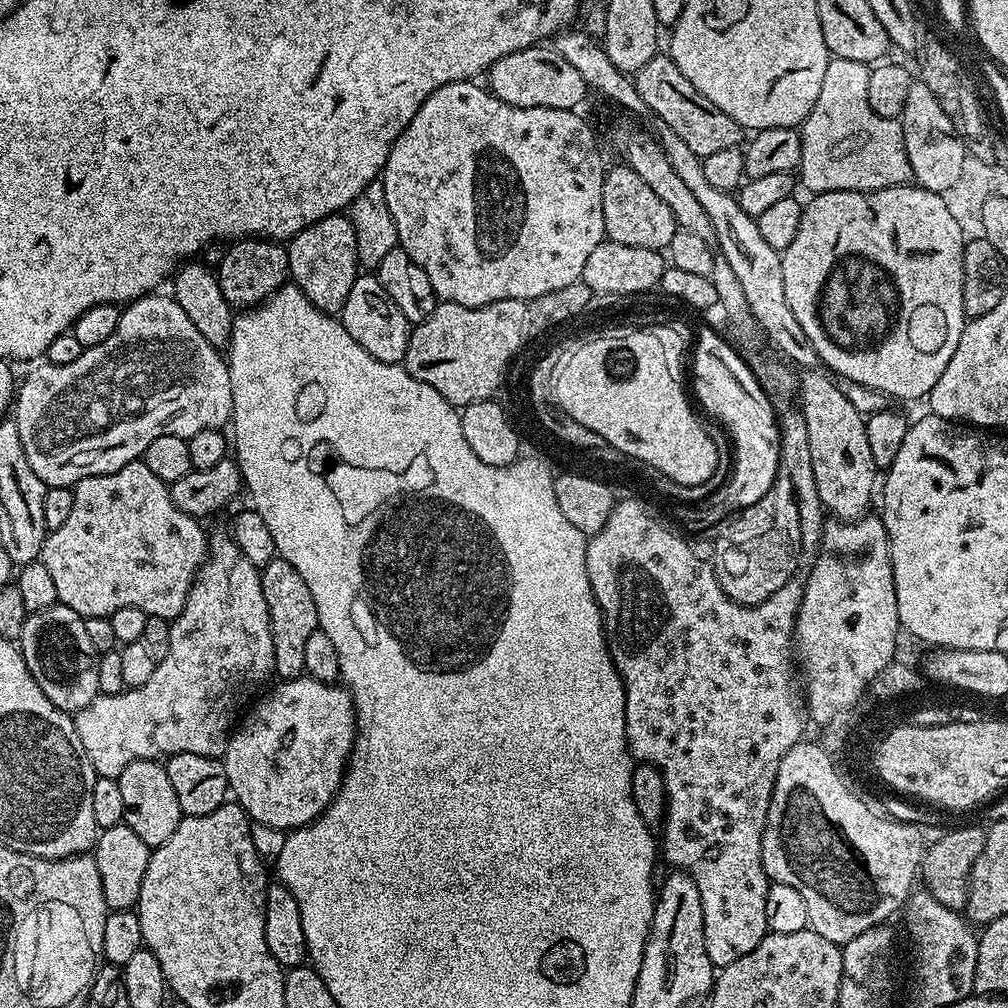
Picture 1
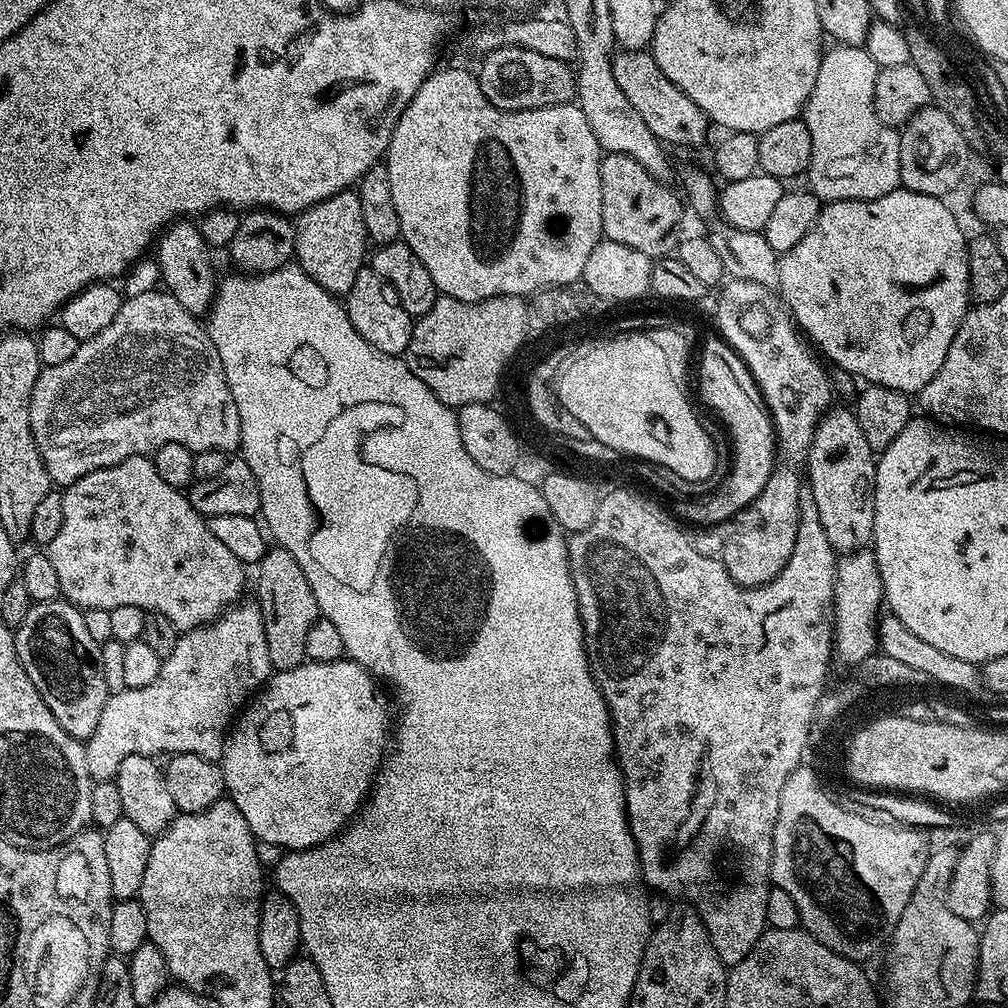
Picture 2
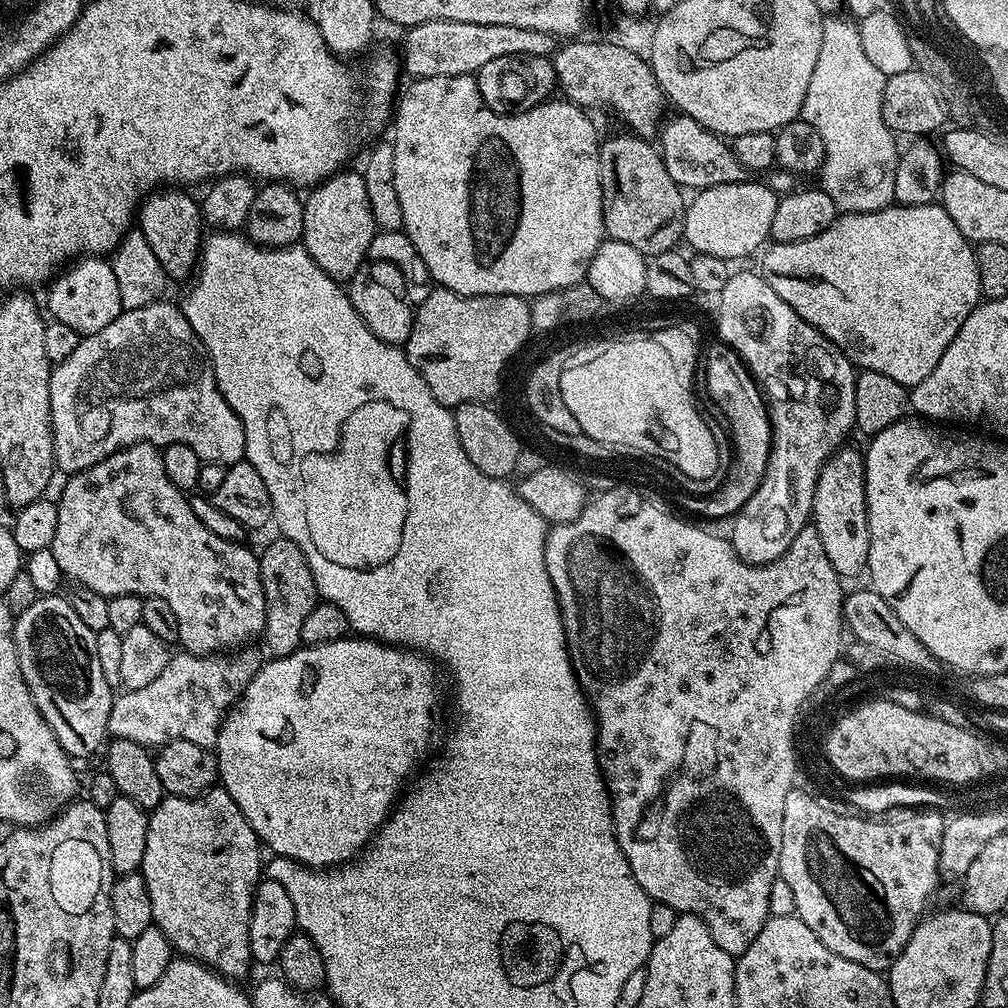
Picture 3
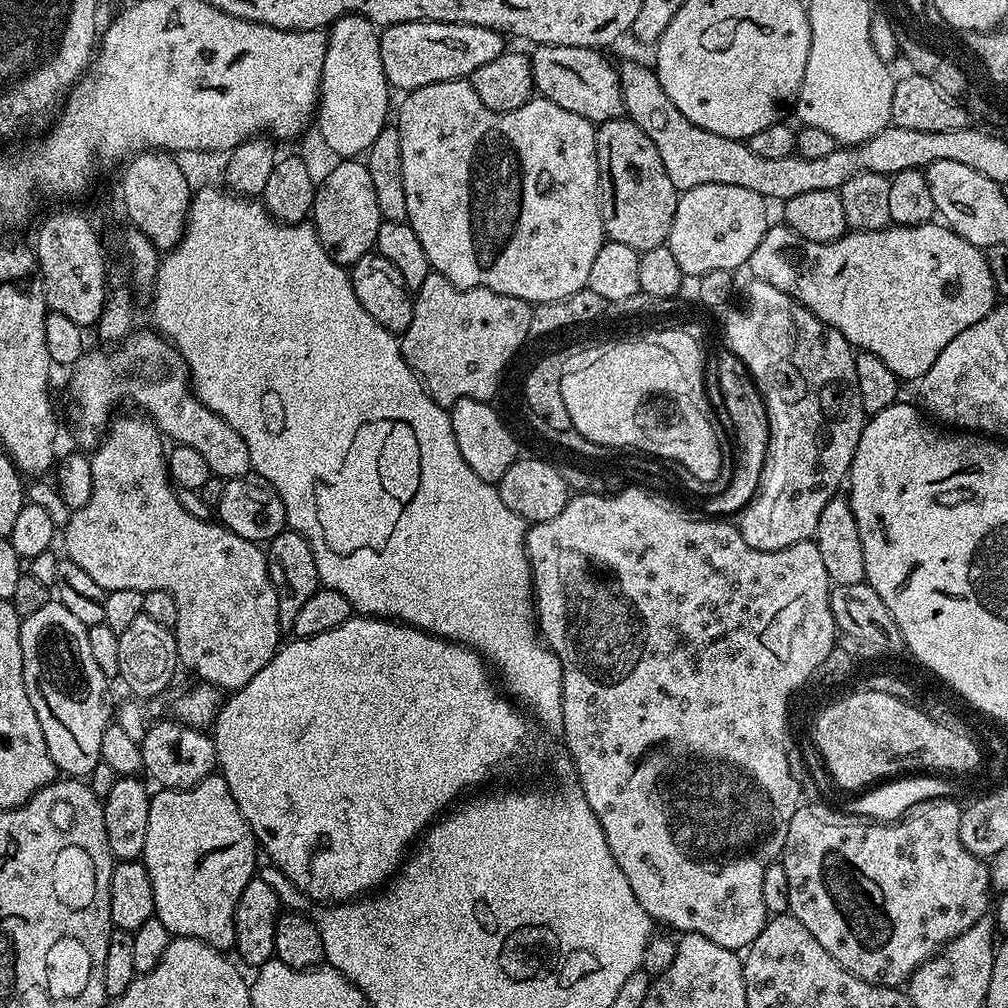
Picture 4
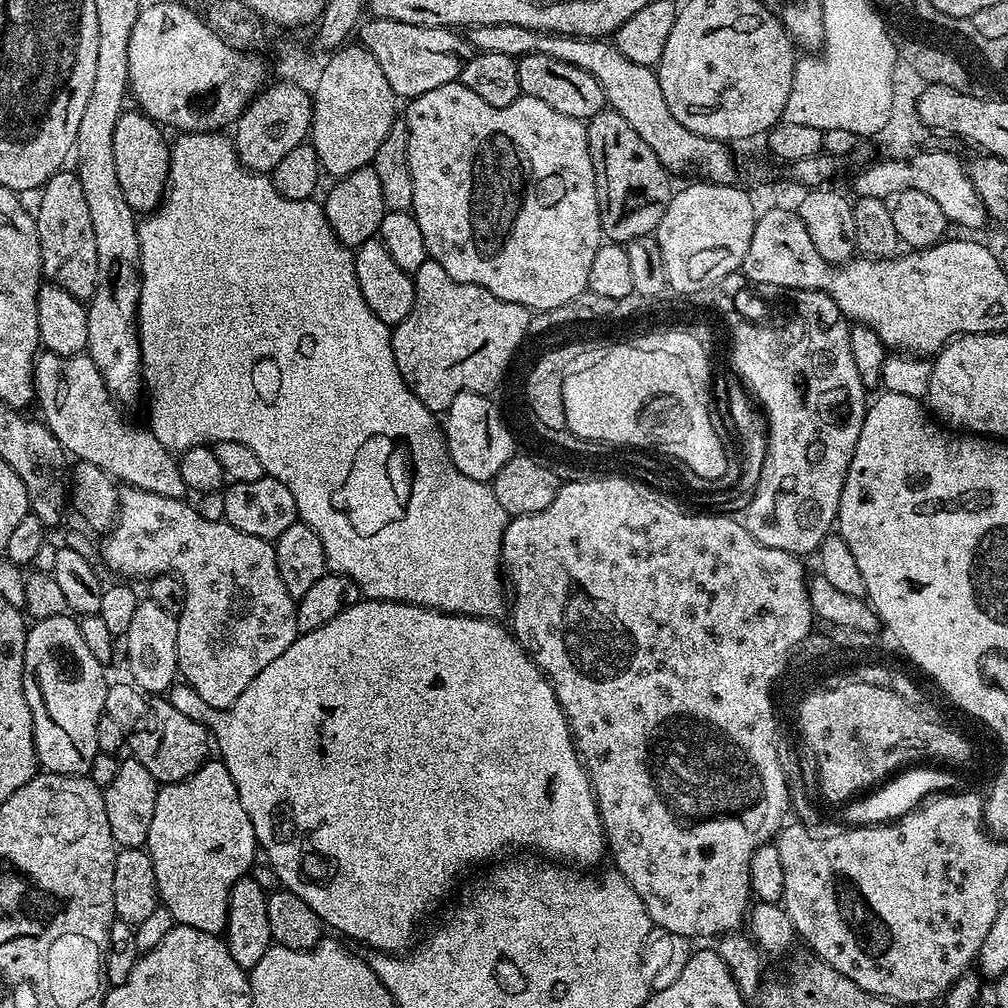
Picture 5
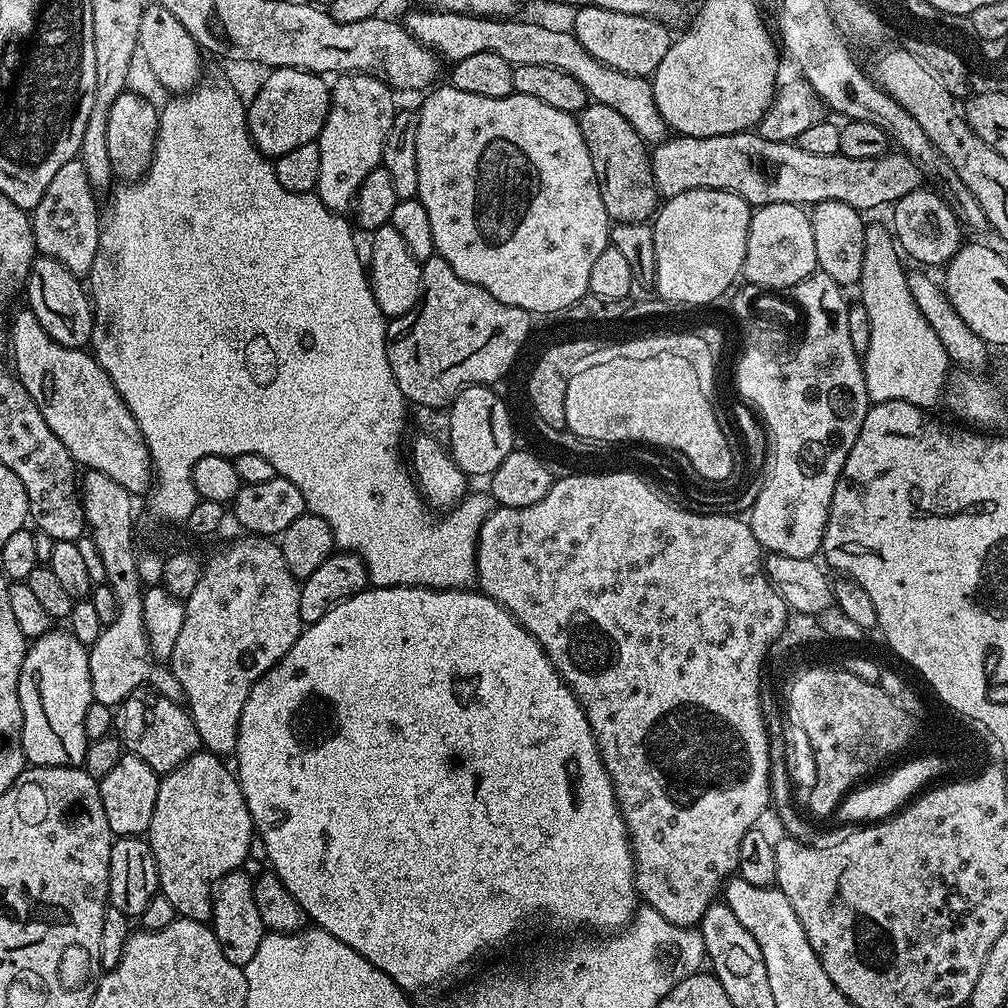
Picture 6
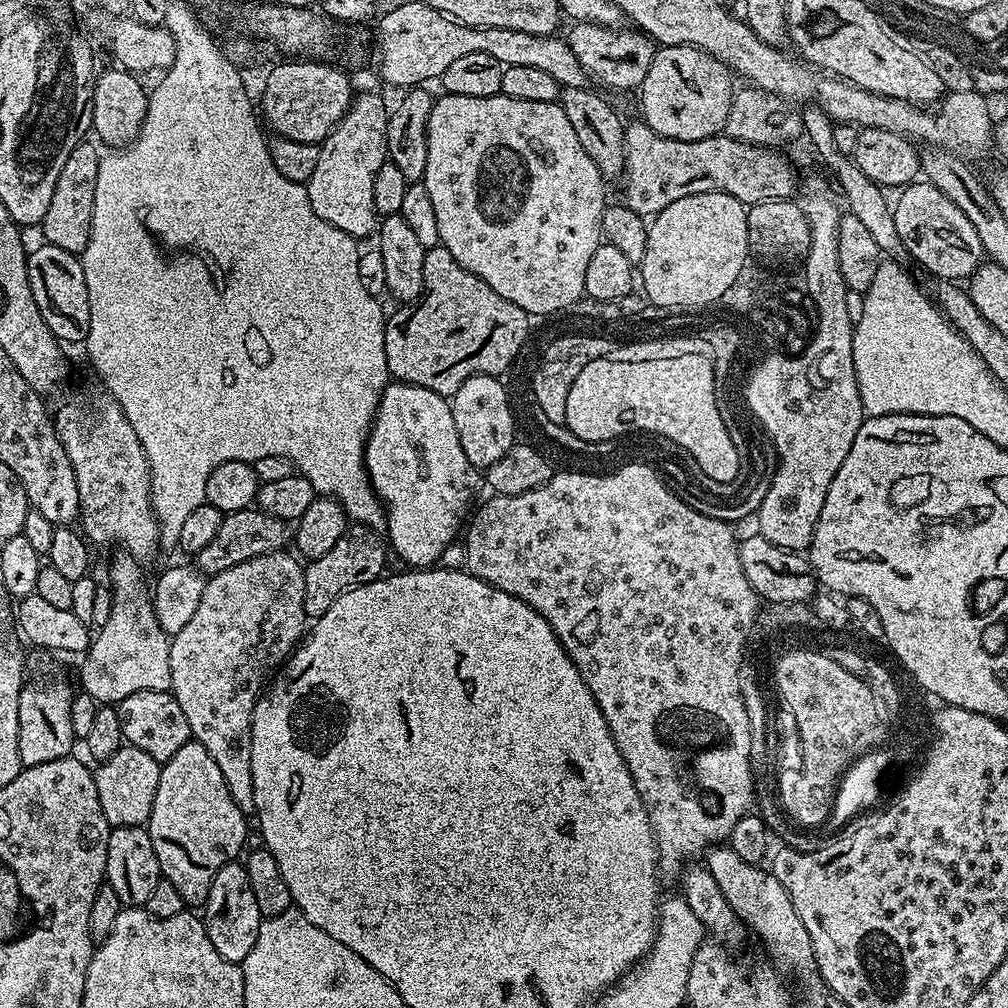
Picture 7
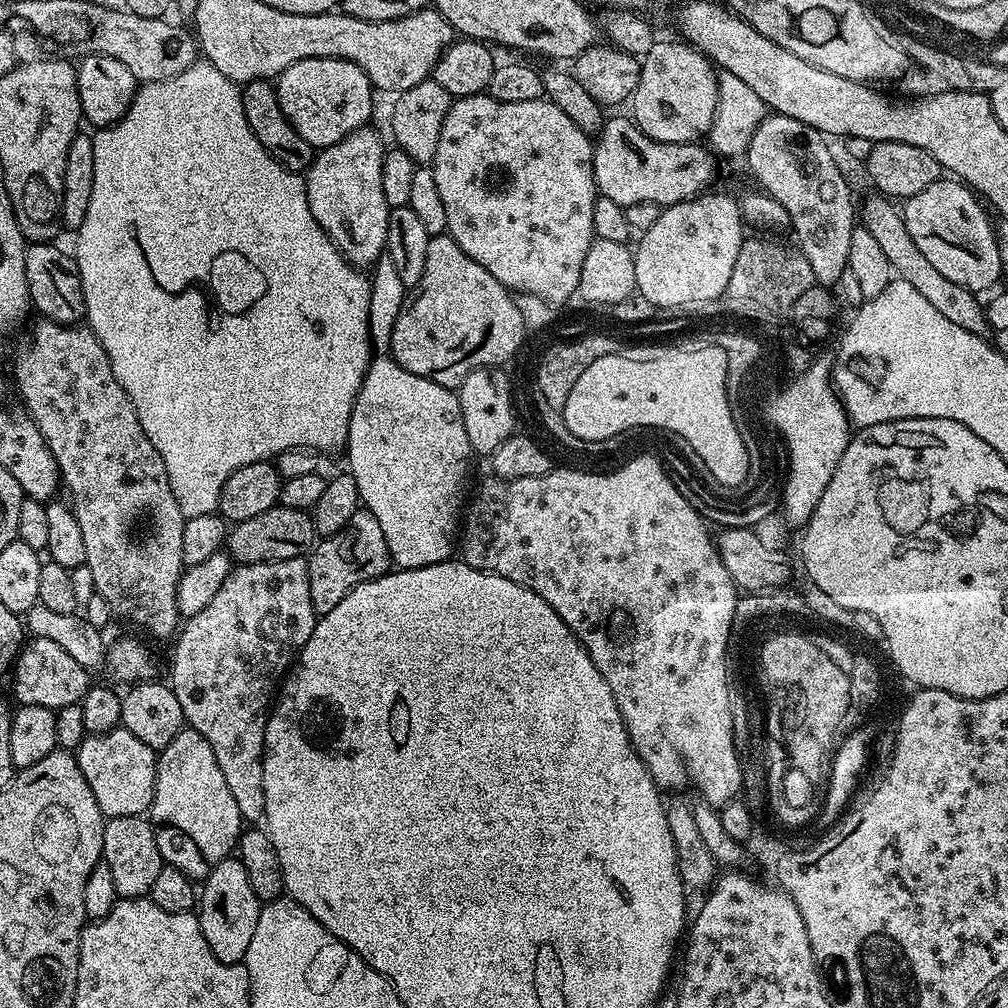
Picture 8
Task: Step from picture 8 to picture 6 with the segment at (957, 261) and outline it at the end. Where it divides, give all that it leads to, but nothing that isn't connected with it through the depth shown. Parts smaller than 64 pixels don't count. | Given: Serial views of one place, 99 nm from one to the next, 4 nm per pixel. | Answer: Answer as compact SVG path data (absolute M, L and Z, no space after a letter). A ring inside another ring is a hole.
M924 191L911 192L896 201L891 209L893 212L890 228L905 257L913 256L920 266L928 266L924 264L944 266L954 258L954 254L962 246L962 239L960 240L962 224L943 195L935 191L932 191L933 193Z

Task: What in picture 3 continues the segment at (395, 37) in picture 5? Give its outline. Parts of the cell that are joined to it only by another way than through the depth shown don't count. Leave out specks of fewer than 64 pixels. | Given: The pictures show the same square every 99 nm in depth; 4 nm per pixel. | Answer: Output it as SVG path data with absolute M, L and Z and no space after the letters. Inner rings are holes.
M449 20L416 24L405 31L402 66L415 79L422 77L473 75L491 59L508 56L553 55L557 39L548 32L523 30L518 26L483 26L478 23L456 23Z

